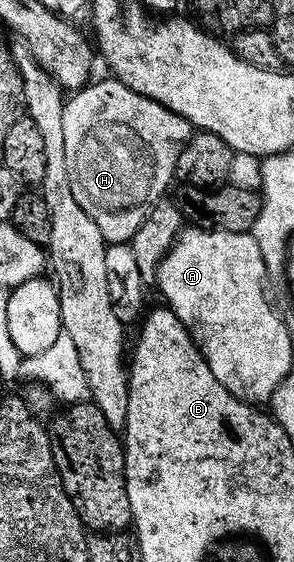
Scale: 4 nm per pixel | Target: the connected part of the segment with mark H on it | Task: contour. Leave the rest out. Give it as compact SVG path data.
M106 77L106 82L90 81L72 96L66 97L63 108L63 148L67 152L67 180L71 180L71 192L95 220L106 243L125 244L139 232L139 224L147 220L151 208L166 197L169 181L177 173L179 152L189 143L191 127L183 116L171 112L163 104L151 100L146 94L127 88L116 78Z

